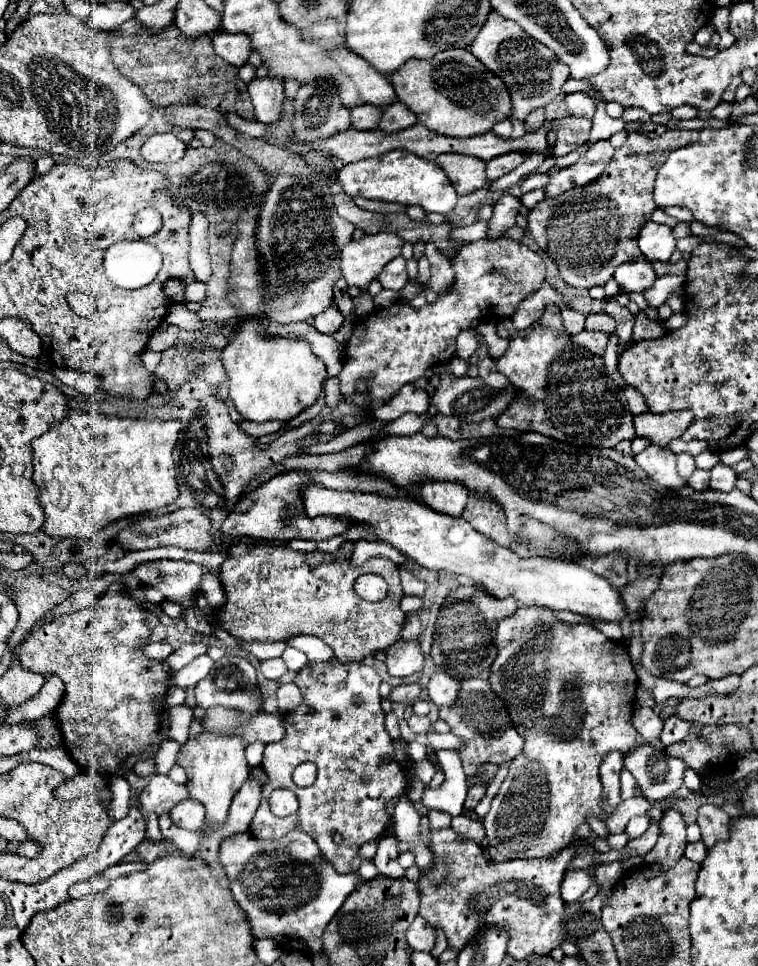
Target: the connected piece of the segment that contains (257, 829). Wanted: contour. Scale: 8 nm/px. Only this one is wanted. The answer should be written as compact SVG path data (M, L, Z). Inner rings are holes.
M332 659L328 663L308 663L306 667L302 667L298 671L294 683L302 691L304 701L300 707L296 707L294 711L284 715L284 729L286 729L284 739L280 743L266 745L266 751L264 751L262 769L268 775L268 781L262 787L262 803L250 825L250 833L256 839L280 839L288 831L300 829L318 843L322 855L332 863L332 867L338 873L352 873L350 863L358 855L358 849L366 841L386 835L386 831L390 827L390 815L386 811L386 803L406 791L408 779L406 779L404 771L400 769L400 765L394 761L394 741L384 727L384 711L380 707L382 697L378 693L380 681L382 681L380 675L372 667L368 667L364 663L340 663L336 659ZM354 695L362 695L364 703L354 705L352 703ZM304 761L312 761L318 767L318 777L316 777L316 783L310 787L296 787L292 781L292 771L296 769L296 765L300 765ZM274 789L294 791L298 797L298 803L300 803L298 813L294 813L290 817L282 817L282 819L274 817L268 807L268 797ZM334 831L342 833L342 843L338 843L338 845L332 839Z

